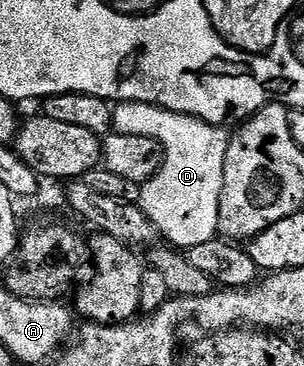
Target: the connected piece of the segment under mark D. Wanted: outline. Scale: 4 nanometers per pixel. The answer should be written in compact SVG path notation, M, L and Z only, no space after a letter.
M127 100L113 111L113 132L150 136L165 150L163 166L140 189L141 209L151 218L158 233L177 250L187 250L218 235L219 198L223 190L223 166L231 136L224 127L208 124L198 116L169 112L154 104Z

